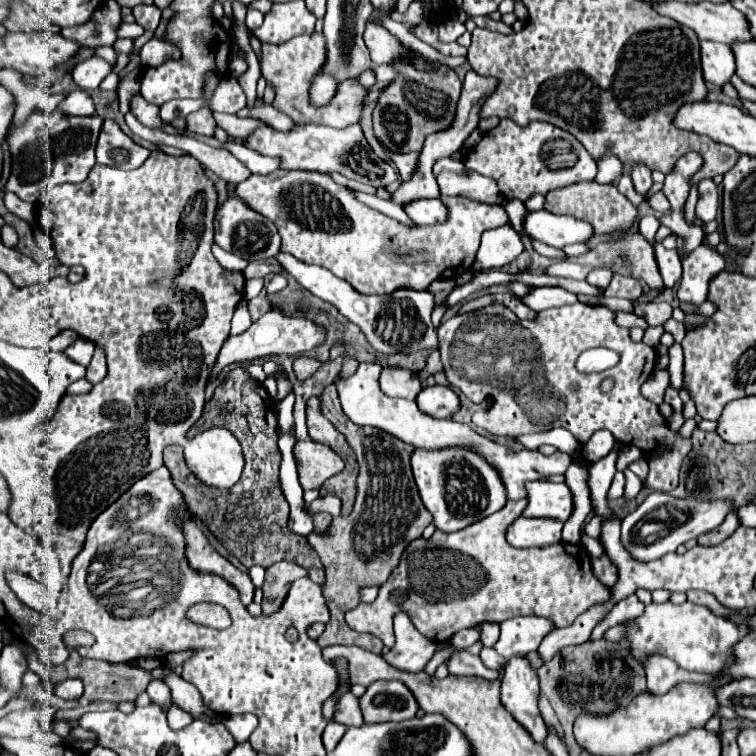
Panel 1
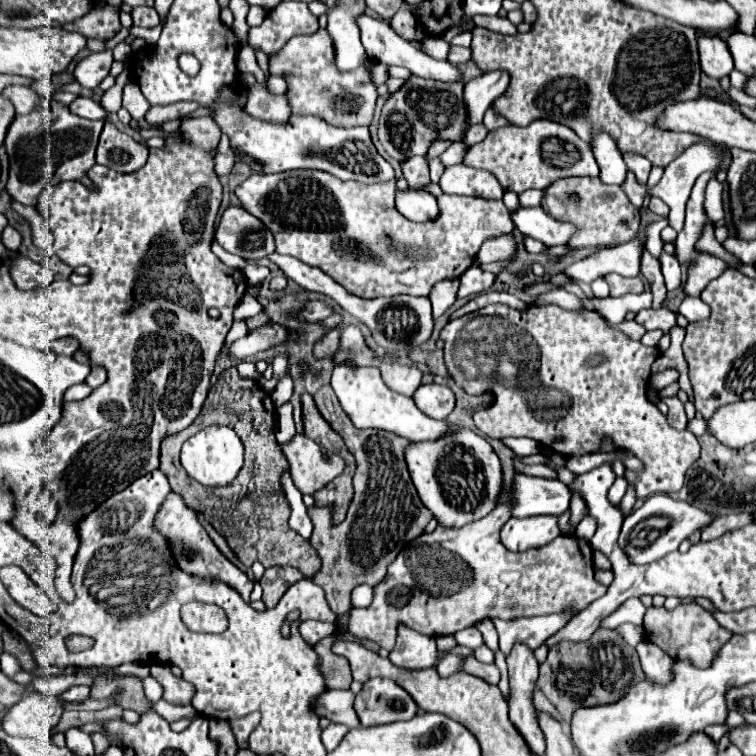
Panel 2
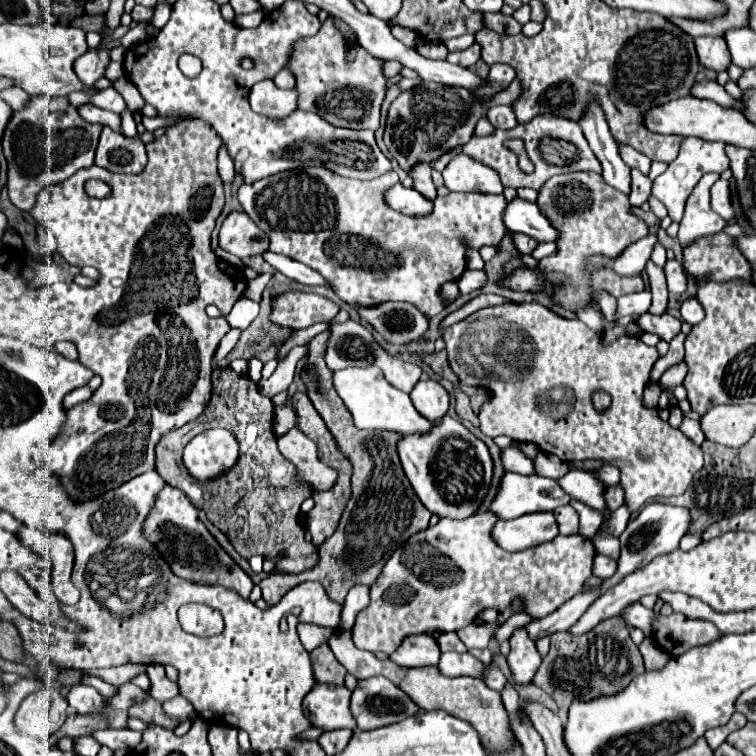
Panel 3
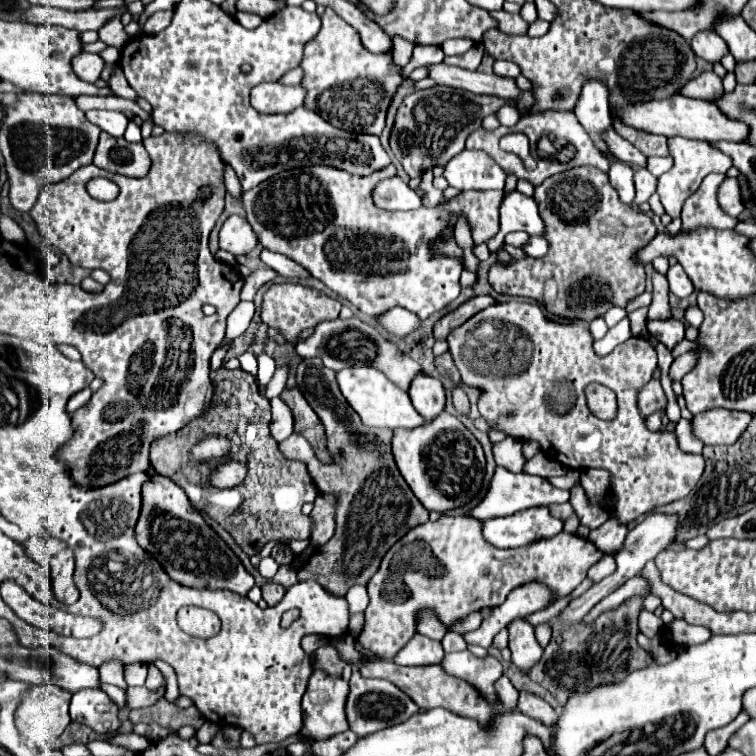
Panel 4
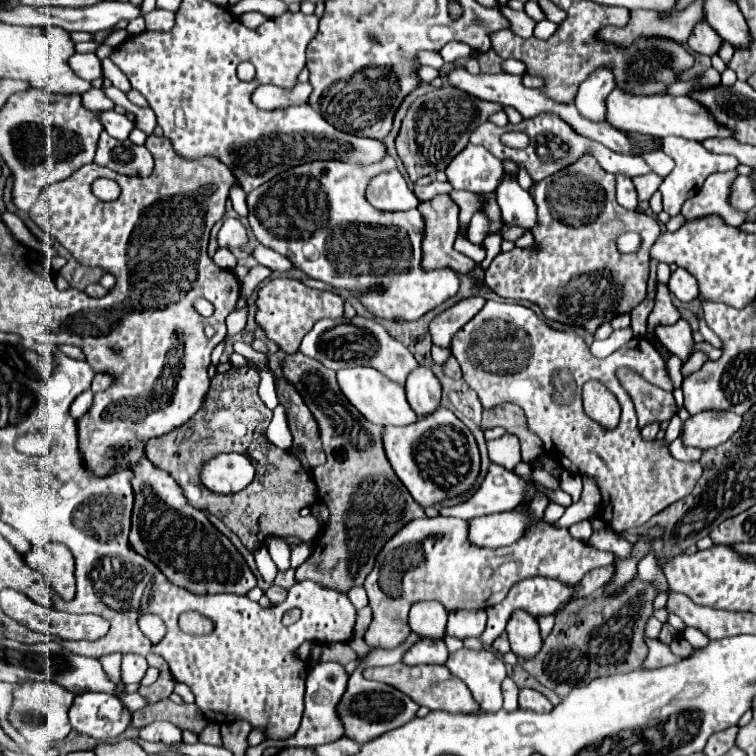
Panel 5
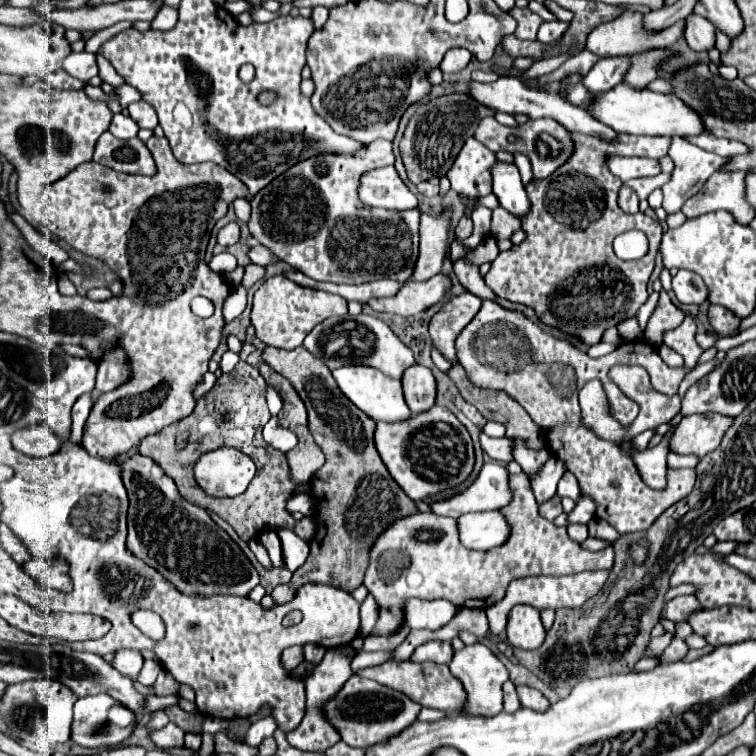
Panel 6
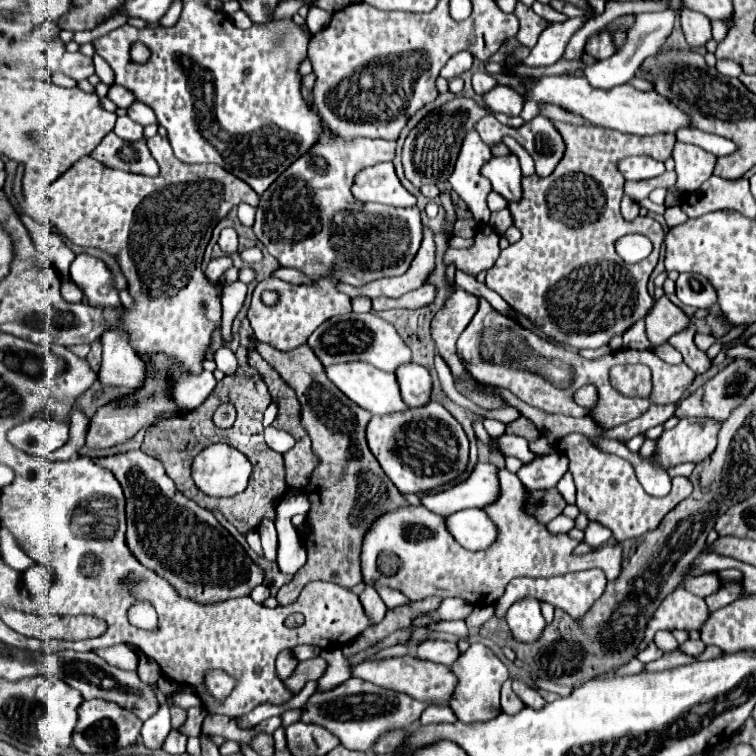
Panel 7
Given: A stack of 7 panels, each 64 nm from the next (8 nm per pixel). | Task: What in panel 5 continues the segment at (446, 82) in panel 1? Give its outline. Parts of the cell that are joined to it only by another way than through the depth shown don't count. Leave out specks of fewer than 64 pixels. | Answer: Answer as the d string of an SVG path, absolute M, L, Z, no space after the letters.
M446 86L426 96L420 96L410 106L402 122L402 130L396 138L398 156L404 162L410 180L416 182L422 176L436 174L438 170L446 170L448 164L454 160L454 156L464 150L470 134L500 108L502 108L500 104L484 102L480 98L466 94L464 90L446 88Z

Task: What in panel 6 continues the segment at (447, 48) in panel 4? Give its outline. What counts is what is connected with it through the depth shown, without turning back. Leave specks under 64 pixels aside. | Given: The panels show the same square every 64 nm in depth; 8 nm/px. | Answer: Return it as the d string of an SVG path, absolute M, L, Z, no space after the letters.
M456 48L456 50L450 50L446 54L446 60L442 60L440 68L444 72L460 72L460 70L464 70L468 66L470 58L472 58L472 54L466 48L462 48L462 50Z

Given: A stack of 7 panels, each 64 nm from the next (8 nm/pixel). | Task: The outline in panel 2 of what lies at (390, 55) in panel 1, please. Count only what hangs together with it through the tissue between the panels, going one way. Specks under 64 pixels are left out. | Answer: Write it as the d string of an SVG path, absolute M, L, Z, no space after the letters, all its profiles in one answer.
M366 14L358 16L356 18L356 24L360 28L360 40L368 52L368 58L374 60L374 62L382 62L382 64L396 64L396 66L404 66L408 68L414 76L420 76L420 78L432 78L432 80L440 80L440 82L458 82L462 80L462 72L450 64L450 62L440 62L440 60L434 60L430 56L426 56L422 50L414 48L410 42L402 40L398 34L392 32L388 20L376 20L376 18L370 18Z

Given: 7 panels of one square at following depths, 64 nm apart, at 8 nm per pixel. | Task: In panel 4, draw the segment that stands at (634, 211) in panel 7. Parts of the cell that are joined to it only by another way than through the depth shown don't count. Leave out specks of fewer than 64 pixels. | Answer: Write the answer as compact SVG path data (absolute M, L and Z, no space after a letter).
M616 162L616 164L612 164L608 176L610 176L610 184L616 188L620 200L624 204L632 204L634 194L636 194L634 192L634 180L632 180L632 168L624 166L622 162Z

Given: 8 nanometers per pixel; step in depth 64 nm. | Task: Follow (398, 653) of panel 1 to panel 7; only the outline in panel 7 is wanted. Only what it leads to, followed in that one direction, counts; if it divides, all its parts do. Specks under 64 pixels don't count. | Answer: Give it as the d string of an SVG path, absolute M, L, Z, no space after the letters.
M432 640L432 642L420 644L416 656L422 658L422 660L430 660L430 662L438 662L438 664L444 664L444 666L452 666L456 662L456 658L460 656L460 650L458 650L458 646L454 642Z

